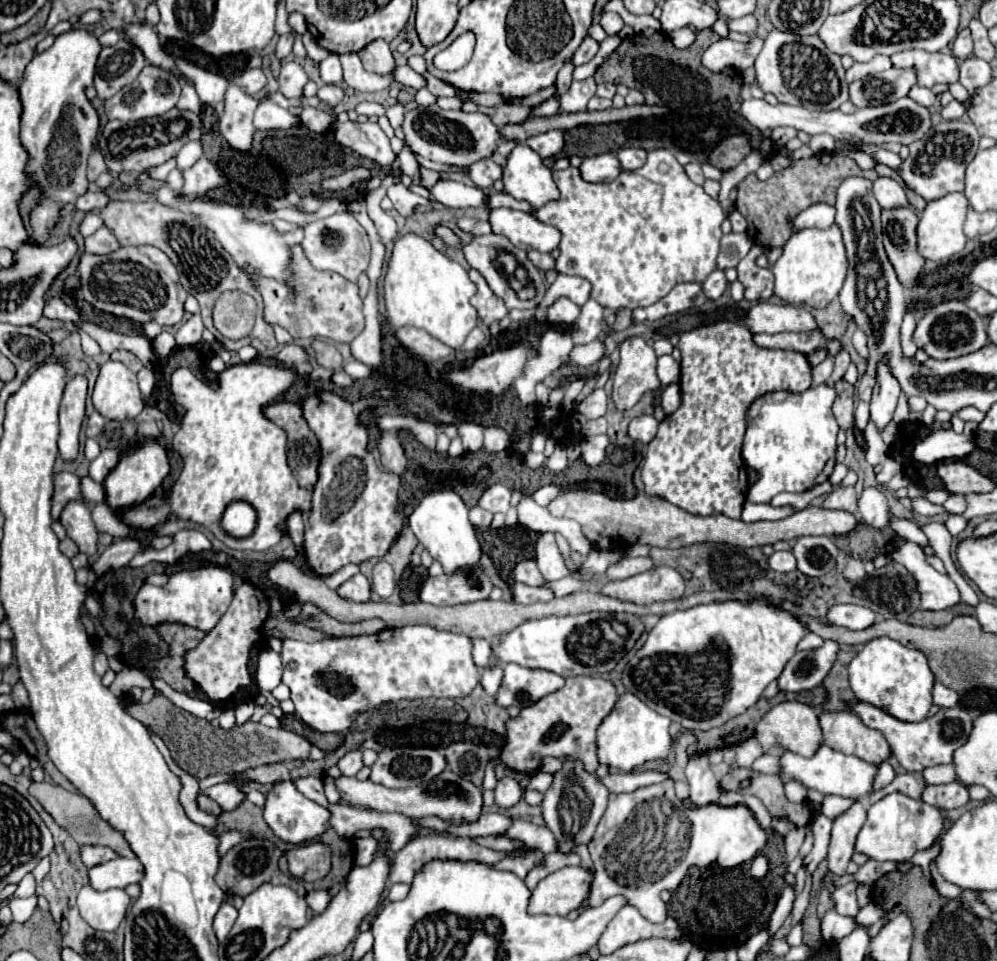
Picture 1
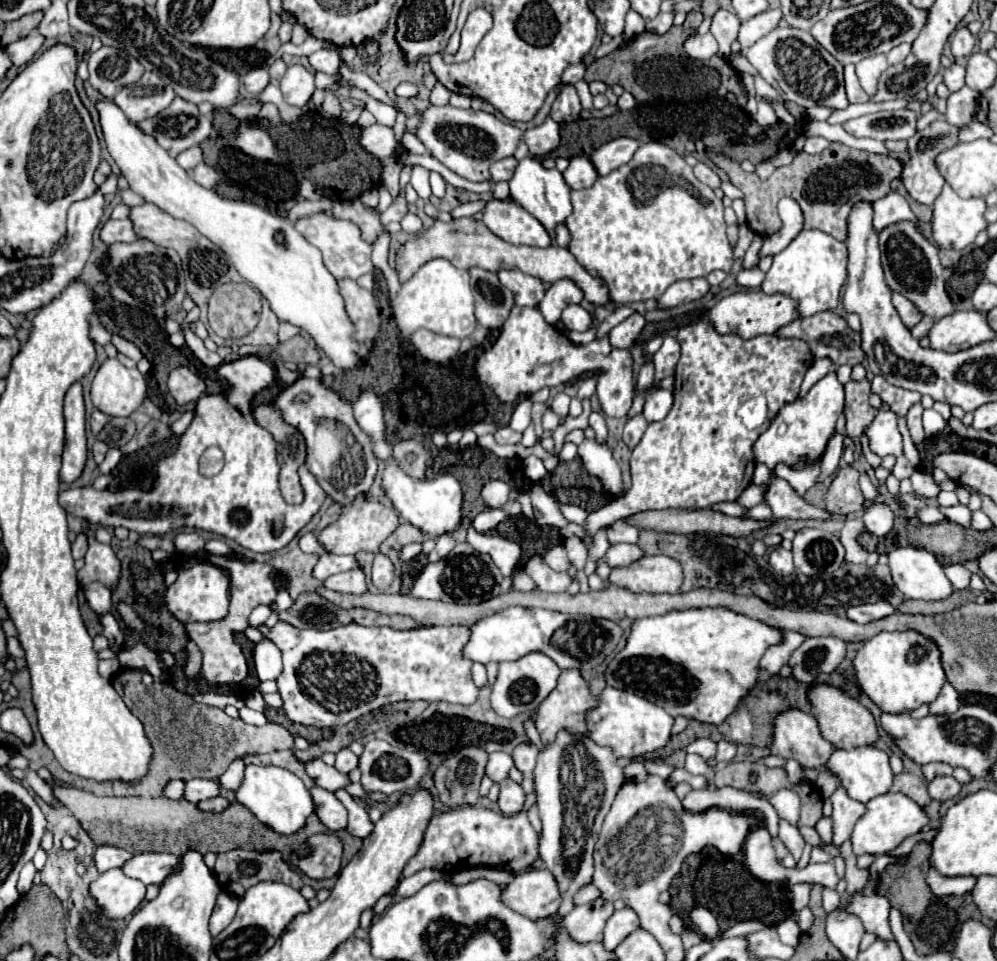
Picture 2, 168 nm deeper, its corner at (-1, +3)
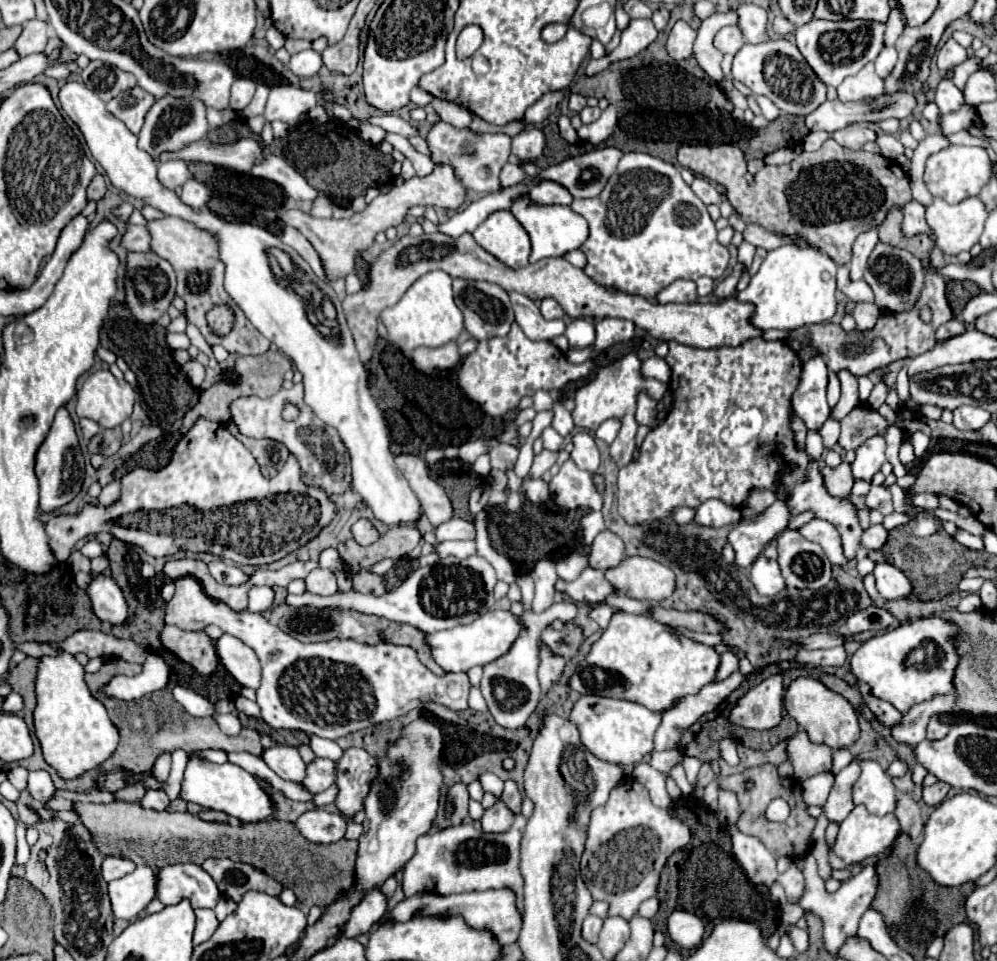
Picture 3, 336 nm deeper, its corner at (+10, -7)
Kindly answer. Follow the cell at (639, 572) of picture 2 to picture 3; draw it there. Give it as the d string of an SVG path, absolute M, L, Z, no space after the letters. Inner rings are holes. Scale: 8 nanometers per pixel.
M627 556L621 564L605 570L605 578L617 592L635 600L665 600L675 590L675 576L669 566L643 556Z

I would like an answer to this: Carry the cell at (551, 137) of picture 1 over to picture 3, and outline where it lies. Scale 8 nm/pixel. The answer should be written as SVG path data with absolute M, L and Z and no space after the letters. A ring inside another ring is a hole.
M529 126L529 128L525 128L521 134L517 134L513 138L511 152L517 154L525 162L525 160L535 160L537 156L541 156L543 146L545 146L543 132L539 128Z

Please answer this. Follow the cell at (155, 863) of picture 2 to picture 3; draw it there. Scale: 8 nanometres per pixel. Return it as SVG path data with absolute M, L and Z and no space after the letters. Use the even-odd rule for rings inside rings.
M173 864L157 870L157 898L167 906L187 898L193 908L215 908L221 892L201 866Z

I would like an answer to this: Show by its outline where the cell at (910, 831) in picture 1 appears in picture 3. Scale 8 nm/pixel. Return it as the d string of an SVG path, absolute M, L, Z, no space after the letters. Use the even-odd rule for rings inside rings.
M863 804L855 806L851 810L851 814L839 824L839 834L833 846L833 852L845 862L845 864L855 864L855 862L863 862L867 858L879 858L885 854L885 850L893 844L893 840L899 834L899 824L895 814L887 814L887 816L875 816L869 814L867 808Z

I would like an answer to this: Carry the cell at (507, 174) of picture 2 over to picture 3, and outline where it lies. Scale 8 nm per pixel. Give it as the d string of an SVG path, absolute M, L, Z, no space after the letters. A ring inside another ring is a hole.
M509 162L503 166L501 176L499 176L501 186L513 186L513 184L525 180L525 178L527 178L527 174L525 174L523 166L515 166L515 164L509 164Z

